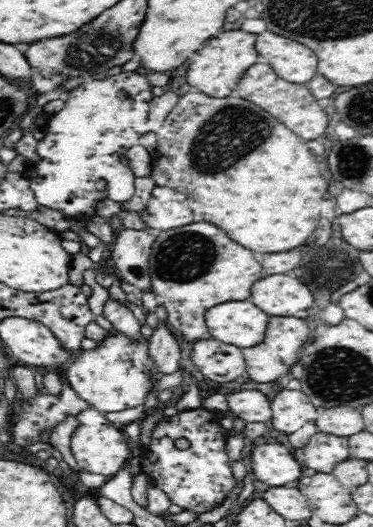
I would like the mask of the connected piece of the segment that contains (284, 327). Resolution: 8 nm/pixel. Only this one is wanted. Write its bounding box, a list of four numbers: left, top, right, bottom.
[242,318,310,382]

